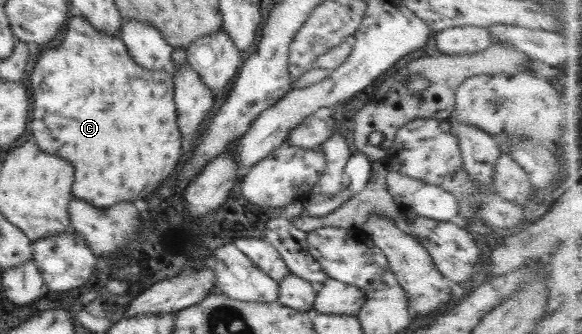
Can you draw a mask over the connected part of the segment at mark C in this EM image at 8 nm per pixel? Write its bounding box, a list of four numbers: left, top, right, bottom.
[28,16,180,208]

